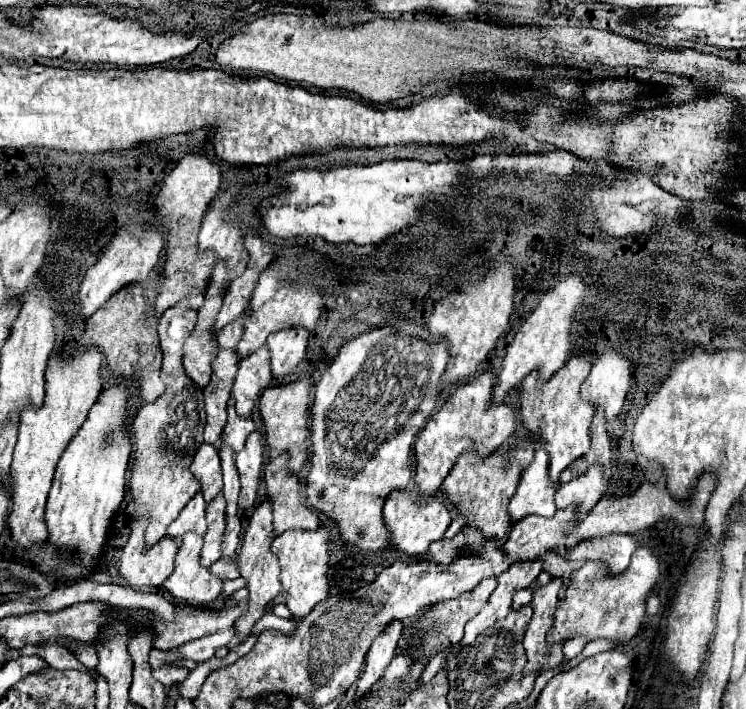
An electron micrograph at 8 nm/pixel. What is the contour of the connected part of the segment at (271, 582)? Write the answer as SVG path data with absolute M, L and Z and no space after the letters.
M259 487L258 495L262 496L262 503L254 509L250 521L248 521L248 527L246 527L246 533L244 533L244 543L242 543L242 549L240 549L240 559L238 559L238 569L242 573L242 577L248 581L248 591L250 591L250 599L248 599L248 613L244 613L238 621L236 621L236 637L228 643L230 649L234 649L240 641L244 641L248 635L250 635L250 629L254 627L254 623L264 615L266 611L266 605L282 591L282 585L280 585L280 579L278 579L278 557L270 551L270 543L274 539L274 527L272 527L272 503L270 499L266 498L265 487Z

